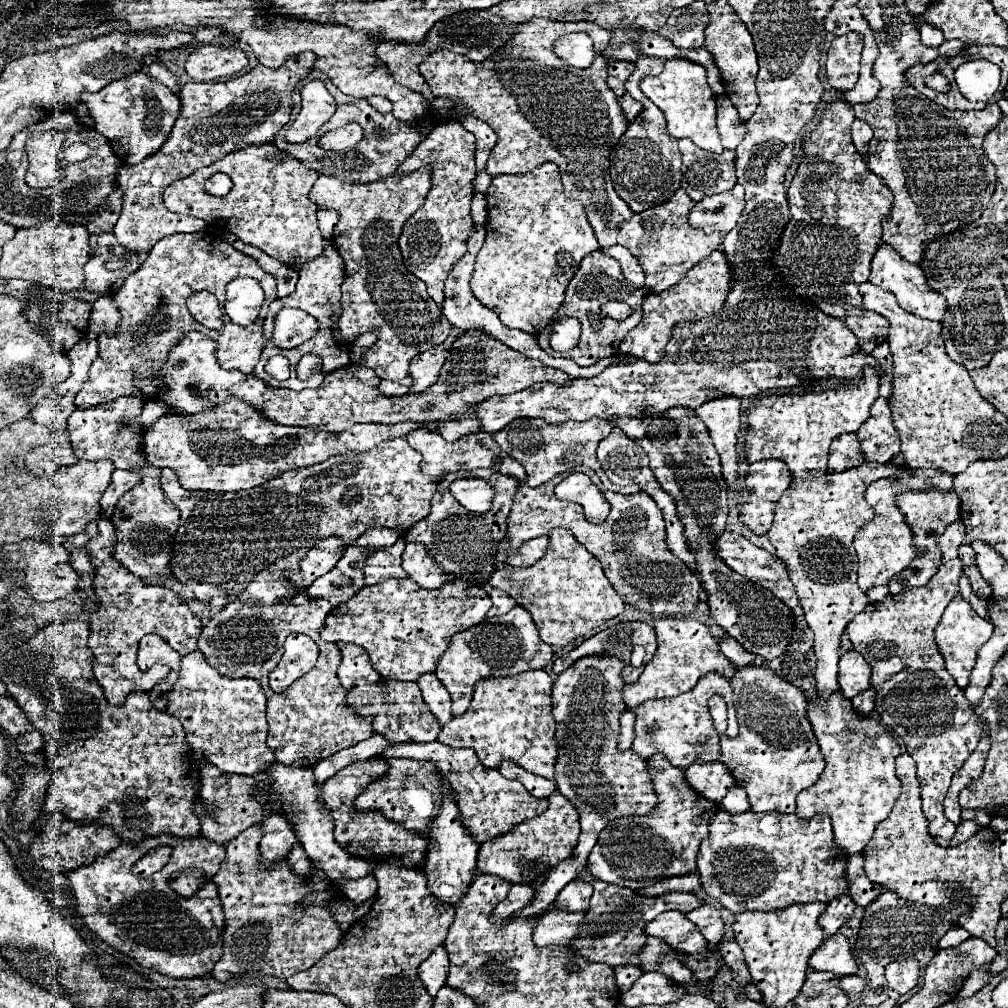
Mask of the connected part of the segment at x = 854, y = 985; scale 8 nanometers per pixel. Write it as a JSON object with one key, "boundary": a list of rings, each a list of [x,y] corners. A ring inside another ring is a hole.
{"boundary":[[[849,975],[849,977],[841,977],[839,985],[843,987],[843,991],[847,991],[847,997],[851,1001],[857,1001],[863,991],[865,991],[865,979],[861,979],[859,975]]]}

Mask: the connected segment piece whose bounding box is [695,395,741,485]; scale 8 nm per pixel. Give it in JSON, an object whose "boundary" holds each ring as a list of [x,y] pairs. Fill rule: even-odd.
{"boundary":[[[735,395],[709,399],[701,407],[697,407],[695,413],[709,429],[713,445],[721,457],[725,481],[729,485],[737,485],[739,481],[737,433],[741,431],[741,399]]]}

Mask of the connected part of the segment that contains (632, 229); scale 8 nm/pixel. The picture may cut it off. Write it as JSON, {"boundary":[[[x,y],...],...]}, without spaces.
{"boundary":[[[679,187],[669,201],[655,205],[651,209],[645,209],[641,213],[633,213],[633,217],[619,227],[617,243],[627,247],[631,251],[631,255],[639,261],[639,265],[645,273],[645,291],[647,293],[661,293],[661,291],[673,287],[675,283],[679,283],[679,279],[683,279],[683,275],[695,263],[699,263],[701,259],[711,255],[711,251],[719,249],[719,245],[723,241],[721,233],[703,233],[701,229],[689,227],[687,215],[693,205],[695,205],[695,201]]]}

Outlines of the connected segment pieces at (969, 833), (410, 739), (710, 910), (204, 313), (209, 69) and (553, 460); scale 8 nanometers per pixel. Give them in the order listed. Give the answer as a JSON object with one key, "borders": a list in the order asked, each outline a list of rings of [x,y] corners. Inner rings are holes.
{"borders":[[[[975,821],[959,823],[959,825],[957,825],[957,833],[955,833],[955,837],[953,837],[951,841],[945,841],[945,839],[937,839],[937,843],[939,843],[941,847],[955,847],[955,845],[959,845],[959,843],[967,841],[969,837],[973,837],[975,833],[979,833],[979,829],[981,829],[981,827],[979,827]]],[[[357,679],[355,685],[347,691],[345,703],[357,715],[373,717],[373,733],[383,735],[391,745],[435,741],[441,731],[441,725],[431,715],[429,707],[423,703],[419,687],[415,683],[405,683],[395,679],[381,679],[377,683],[369,683],[367,679]]],[[[701,905],[689,913],[685,913],[685,917],[697,925],[697,929],[703,933],[703,937],[711,943],[717,945],[723,939],[723,921],[719,917],[719,911],[711,905]]],[[[197,291],[197,293],[193,293],[189,297],[189,311],[191,311],[191,315],[199,323],[203,323],[209,329],[219,329],[219,325],[223,325],[219,301],[209,291]]],[[[203,45],[189,53],[185,71],[193,77],[193,81],[215,81],[239,73],[247,67],[247,63],[249,59],[239,47]]],[[[593,417],[587,421],[565,421],[565,423],[547,423],[543,419],[517,419],[509,423],[507,427],[503,427],[501,431],[493,433],[493,441],[525,467],[529,487],[539,487],[539,483],[545,483],[563,471],[571,471],[577,465],[585,465],[585,467],[591,467],[601,477],[607,489],[623,493],[623,495],[639,493],[641,491],[639,485],[627,485],[627,487],[613,485],[597,461],[597,455],[595,455],[597,445],[603,437],[609,435],[611,427],[613,427],[611,421],[605,421],[599,417]]]]}

